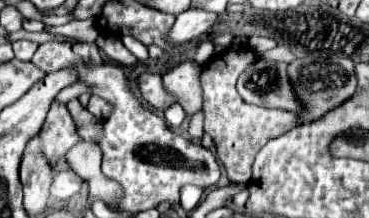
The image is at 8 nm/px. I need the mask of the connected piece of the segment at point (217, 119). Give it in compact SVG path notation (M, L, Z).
M234 44L226 48L220 54L214 54L214 58L202 66L200 82L202 82L202 94L204 94L204 132L212 136L218 150L216 156L220 164L224 166L230 182L248 184L252 174L252 162L256 152L270 140L280 134L286 134L292 128L292 112L286 110L268 110L260 106L246 104L238 90L236 80L238 76L256 62L256 54L250 46Z

